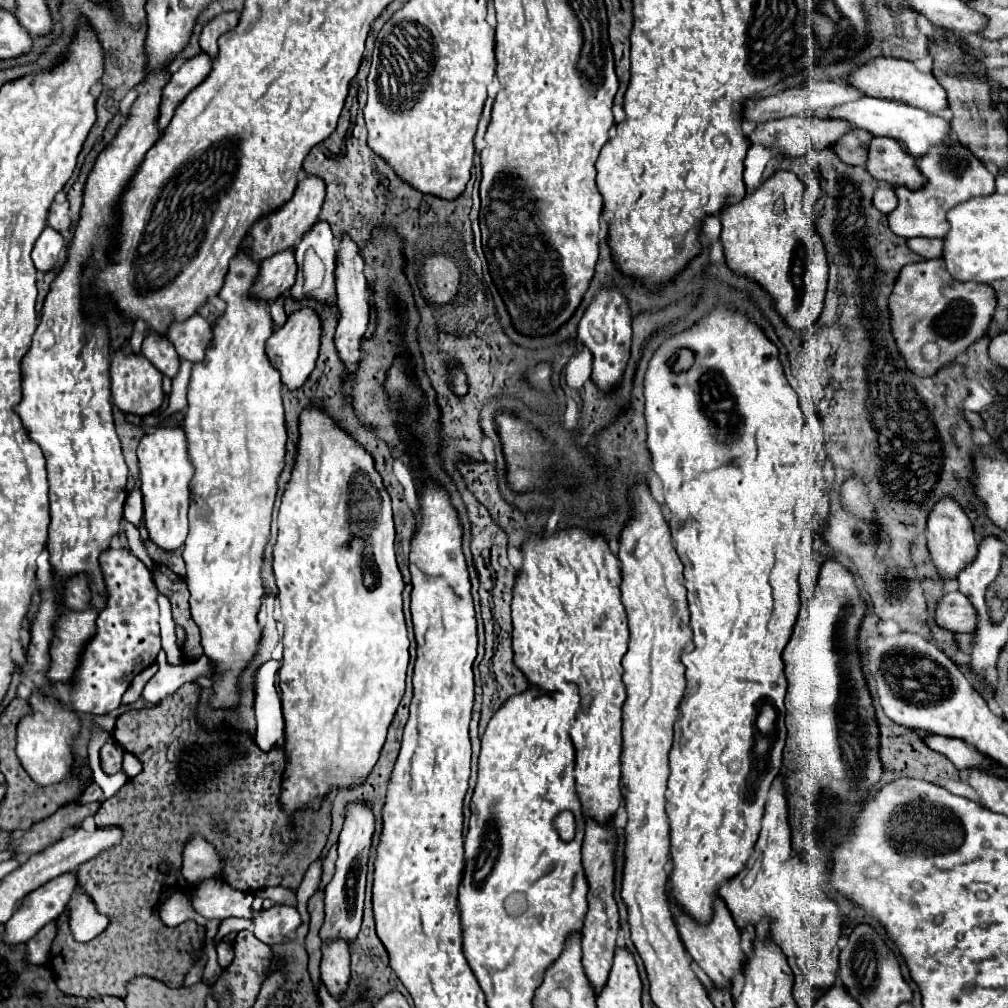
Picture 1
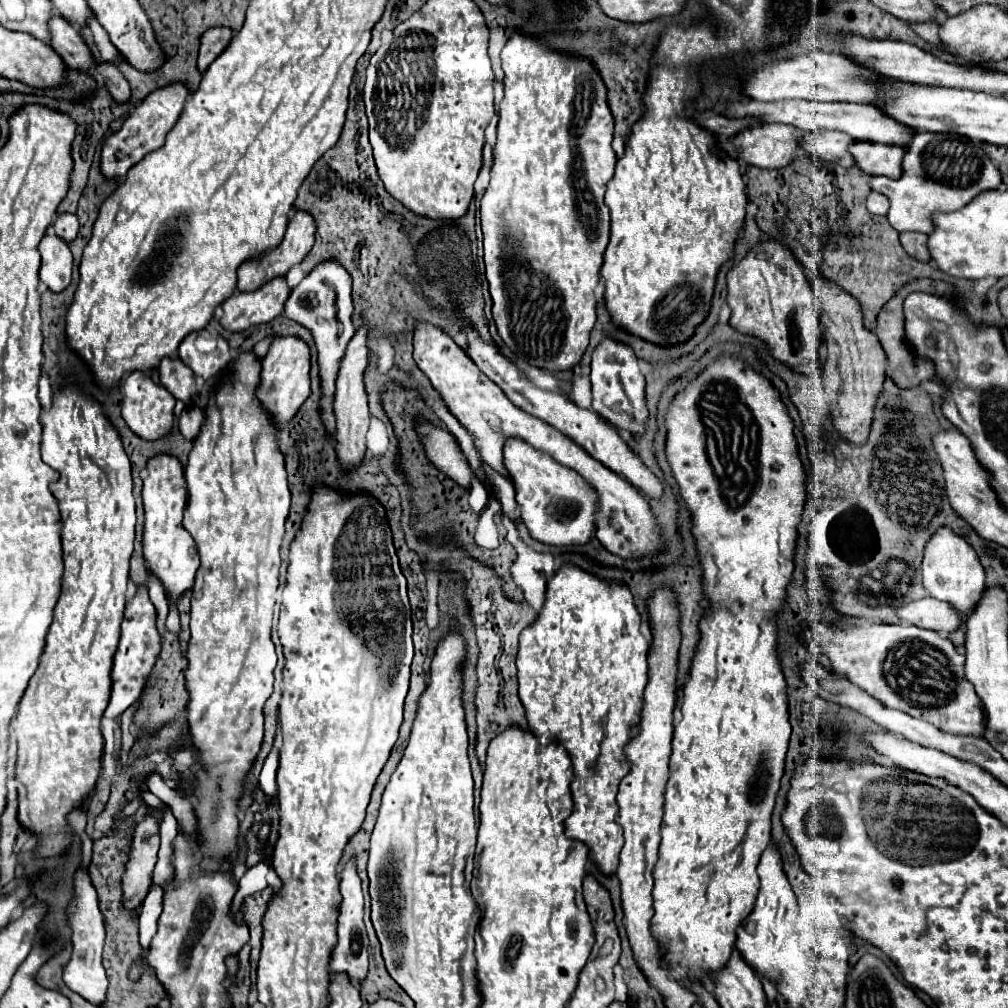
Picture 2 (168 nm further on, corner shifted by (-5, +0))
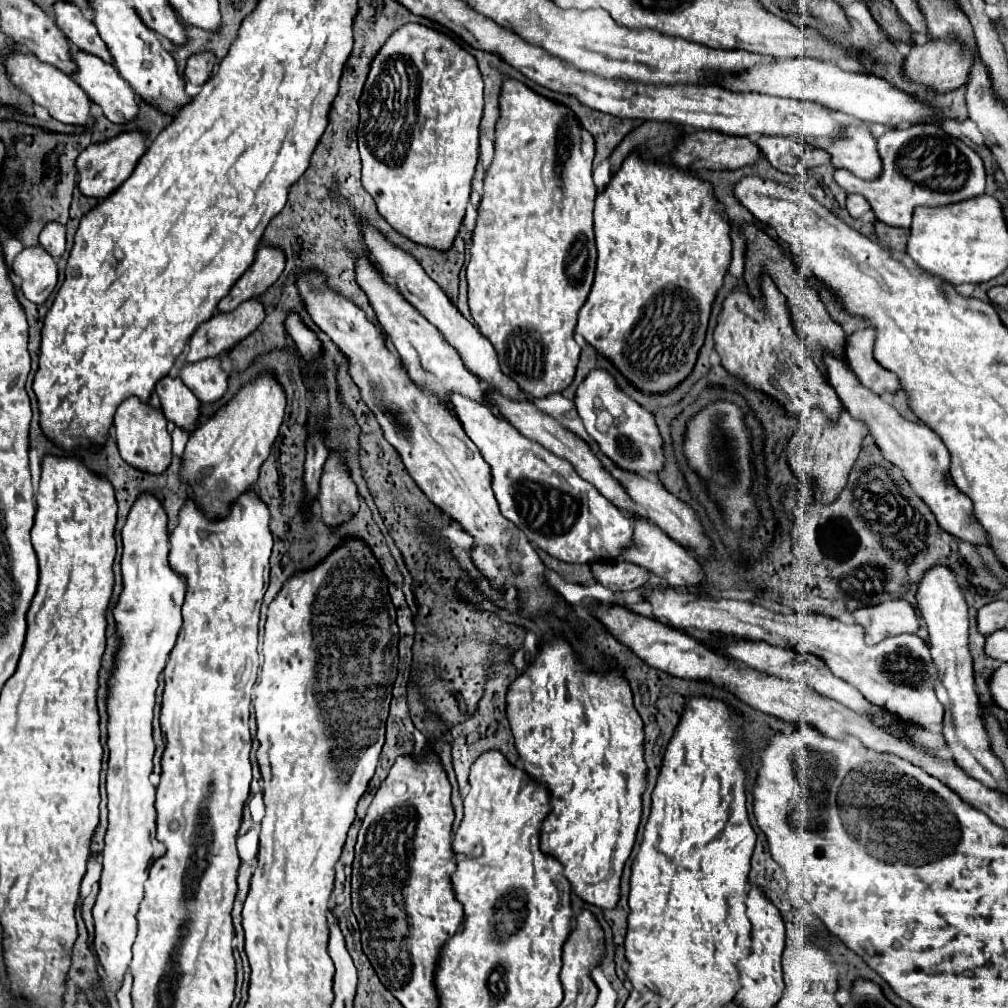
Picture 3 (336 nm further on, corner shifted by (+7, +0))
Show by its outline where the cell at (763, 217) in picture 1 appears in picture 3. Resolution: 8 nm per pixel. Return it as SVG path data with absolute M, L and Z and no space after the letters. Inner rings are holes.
M763 276L761 290L763 298L757 300L751 298L745 288L737 288L723 302L719 324L715 328L715 348L723 368L751 390L767 394L777 404L781 404L785 416L807 418L809 410L821 408L825 416L835 422L843 406L815 362L807 358L805 346L797 340L789 320L785 296L781 296L769 276Z

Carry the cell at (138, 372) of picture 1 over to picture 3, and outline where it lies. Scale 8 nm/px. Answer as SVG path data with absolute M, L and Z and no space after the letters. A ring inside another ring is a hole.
M127 398L115 412L115 438L121 458L147 474L163 474L171 464L171 436L167 432L167 420L161 410L151 408L149 404L143 404L137 398Z

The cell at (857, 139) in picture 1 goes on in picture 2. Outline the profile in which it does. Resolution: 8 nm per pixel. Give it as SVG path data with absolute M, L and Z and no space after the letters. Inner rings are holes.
M821 130L821 132L803 134L801 146L819 160L829 160L839 166L855 166L855 160L849 152L849 144L853 142L855 140L851 136L845 136L845 132Z

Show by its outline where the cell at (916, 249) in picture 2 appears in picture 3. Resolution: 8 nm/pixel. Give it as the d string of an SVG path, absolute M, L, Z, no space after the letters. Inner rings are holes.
M875 222L875 234L881 242L885 242L893 252L897 254L905 254L905 244L907 244L907 236L909 236L909 230L905 228L895 228L895 226L887 226L883 222Z

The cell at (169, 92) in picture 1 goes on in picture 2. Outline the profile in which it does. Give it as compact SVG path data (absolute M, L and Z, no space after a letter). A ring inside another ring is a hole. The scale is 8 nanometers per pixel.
M171 82L155 92L151 92L123 122L123 128L115 134L111 134L105 144L103 144L103 152L101 152L101 172L107 178L113 176L125 176L127 170L137 164L143 156L147 156L149 152L161 148L165 144L165 136L169 134L169 130L175 126L175 120L179 120L179 114L185 106L185 100L189 98L191 90L185 82Z

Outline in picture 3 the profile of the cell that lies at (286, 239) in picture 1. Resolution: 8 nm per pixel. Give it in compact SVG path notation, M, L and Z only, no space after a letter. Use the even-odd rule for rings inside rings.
M259 246L253 264L249 270L233 284L229 294L219 302L221 312L229 312L237 308L241 302L261 296L283 272L285 258L283 252L269 246Z

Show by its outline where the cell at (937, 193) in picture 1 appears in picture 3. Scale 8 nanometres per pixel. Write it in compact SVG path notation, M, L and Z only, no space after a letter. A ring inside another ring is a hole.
M921 124L921 126L909 126L905 130L901 128L889 128L879 140L877 140L877 150L883 162L883 172L875 180L861 180L853 176L847 170L835 170L833 180L847 192L847 194L861 194L867 198L871 204L877 220L889 224L889 226L899 226L899 228L909 228L911 226L911 212L915 206L945 206L945 204L955 204L963 202L975 196L981 196L985 190L985 168L981 158L959 138L953 138L945 134L943 130L931 126L931 124Z

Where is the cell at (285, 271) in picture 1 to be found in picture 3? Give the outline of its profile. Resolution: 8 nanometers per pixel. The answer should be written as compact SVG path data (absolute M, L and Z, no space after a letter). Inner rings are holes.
M257 298L239 304L233 312L217 312L211 320L203 322L189 342L187 362L199 362L205 358L217 358L219 354L231 350L237 342L247 338L257 330L265 318L263 306Z

